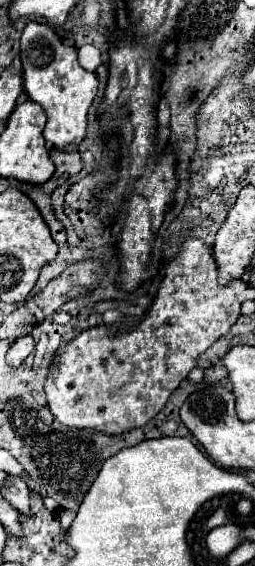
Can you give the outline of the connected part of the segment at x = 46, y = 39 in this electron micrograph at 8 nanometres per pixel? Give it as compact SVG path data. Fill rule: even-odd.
M28 22L22 32L20 44L20 58L22 58L22 78L26 94L42 104L46 110L48 122L44 128L44 138L58 150L74 150L84 140L88 130L88 108L96 96L96 74L84 70L78 64L76 48L64 46L60 36L54 32L52 26L40 22Z

